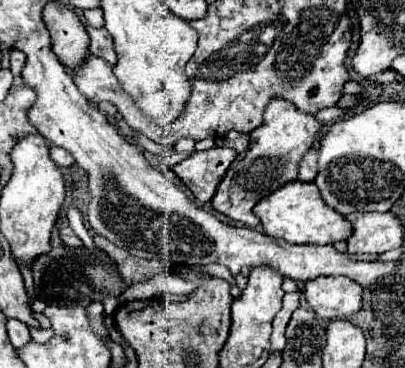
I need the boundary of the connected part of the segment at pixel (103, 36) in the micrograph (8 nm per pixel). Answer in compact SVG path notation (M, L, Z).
M85 26L87 32L89 32L89 52L91 56L97 56L97 58L103 58L105 62L109 62L111 66L117 64L117 54L113 50L113 40L111 40L111 34L105 30L105 28L93 28L93 26Z

